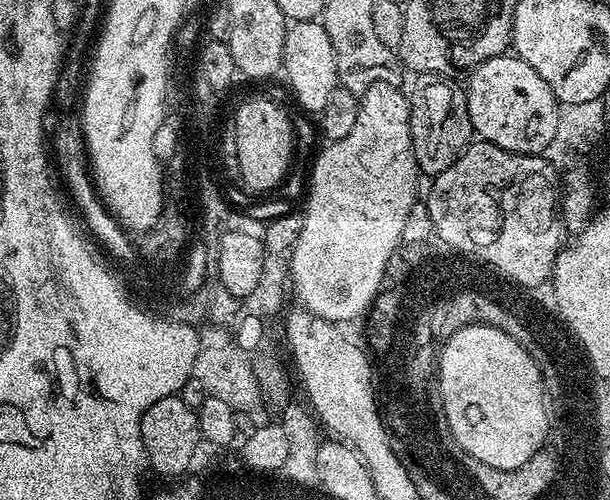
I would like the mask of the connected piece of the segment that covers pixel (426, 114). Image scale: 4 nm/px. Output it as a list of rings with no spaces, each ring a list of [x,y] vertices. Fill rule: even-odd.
[[[420,74],[415,77],[416,85],[410,91],[410,134],[416,165],[424,171],[425,177],[435,178],[442,170],[449,168],[469,144],[473,143],[474,133],[468,109],[468,93],[444,74]]]

